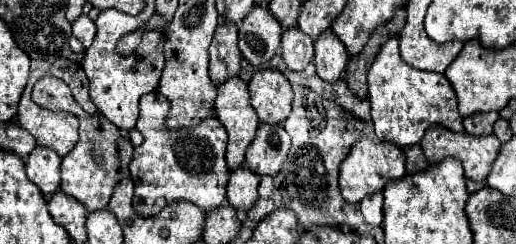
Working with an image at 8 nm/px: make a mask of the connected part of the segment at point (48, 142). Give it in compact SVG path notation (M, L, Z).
M31 61L31 75L19 101L17 123L35 137L37 145L49 147L57 151L57 155L65 157L79 139L79 119L71 113L61 111L55 113L43 109L31 99L33 85L39 77L41 77L41 61Z

